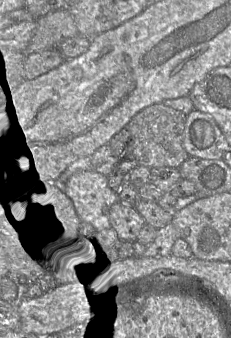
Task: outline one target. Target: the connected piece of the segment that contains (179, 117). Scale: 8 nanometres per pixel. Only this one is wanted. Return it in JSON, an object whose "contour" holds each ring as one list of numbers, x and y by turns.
{"contour":[[159,103,144,108,131,119,126,128,130,134,131,152,138,166,179,169,189,158,183,147,186,116]]}

